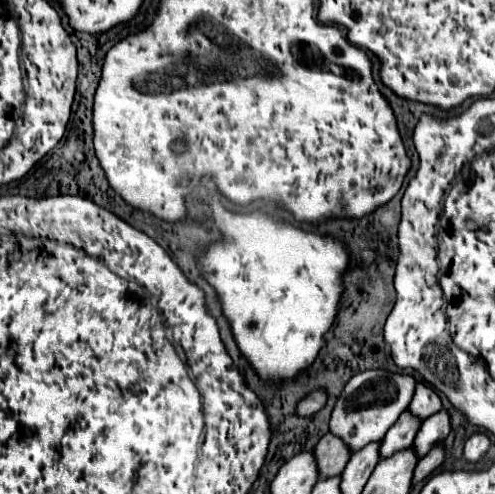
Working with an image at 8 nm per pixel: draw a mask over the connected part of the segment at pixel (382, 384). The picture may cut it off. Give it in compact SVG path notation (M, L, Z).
M384 369L376 371L362 371L354 375L342 389L332 417L330 417L330 433L340 437L348 449L360 451L368 443L382 441L386 431L396 423L400 413L406 411L406 405L410 403L410 397L414 395L416 381L410 375L398 375L388 373Z

